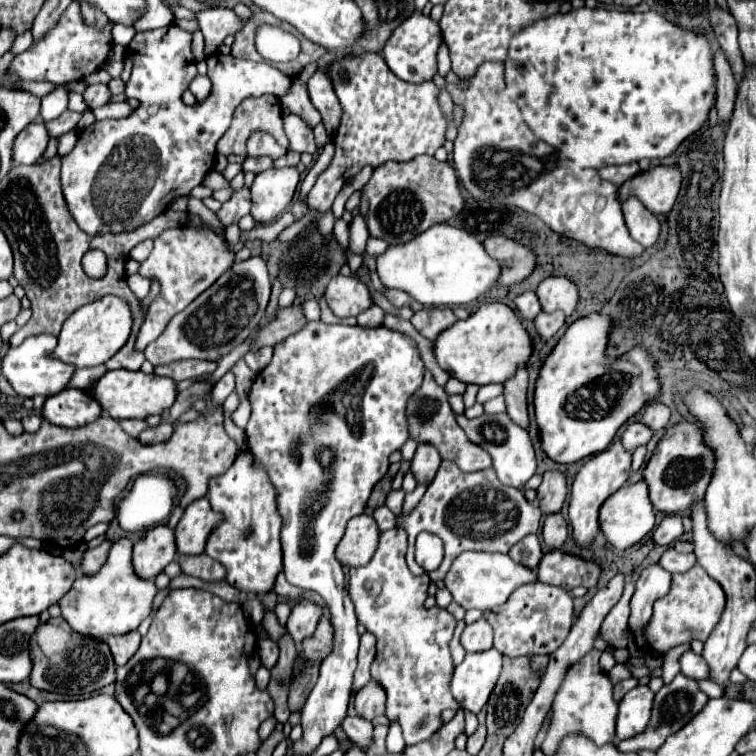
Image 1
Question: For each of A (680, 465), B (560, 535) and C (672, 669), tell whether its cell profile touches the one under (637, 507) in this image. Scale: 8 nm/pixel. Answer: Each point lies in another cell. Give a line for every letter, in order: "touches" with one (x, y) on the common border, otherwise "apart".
A: touches (649, 496)
B: apart
C: apart

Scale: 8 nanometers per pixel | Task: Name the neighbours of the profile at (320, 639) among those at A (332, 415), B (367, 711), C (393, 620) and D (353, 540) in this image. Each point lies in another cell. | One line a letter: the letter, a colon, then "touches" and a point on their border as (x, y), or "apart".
A: touches (331, 640)
B: apart
C: apart
D: apart

